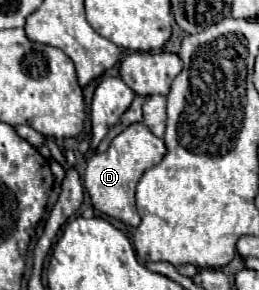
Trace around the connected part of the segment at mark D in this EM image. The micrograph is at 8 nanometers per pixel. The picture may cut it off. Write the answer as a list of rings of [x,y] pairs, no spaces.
[[[132,123],[130,127],[126,127],[118,137],[114,137],[108,151],[94,153],[88,159],[86,173],[84,173],[84,187],[90,193],[92,205],[98,211],[102,211],[110,217],[116,217],[130,227],[138,227],[140,215],[138,215],[136,199],[134,199],[136,185],[138,185],[142,173],[148,171],[150,167],[158,165],[164,155],[166,155],[164,141],[160,137],[156,137],[144,123]]]

